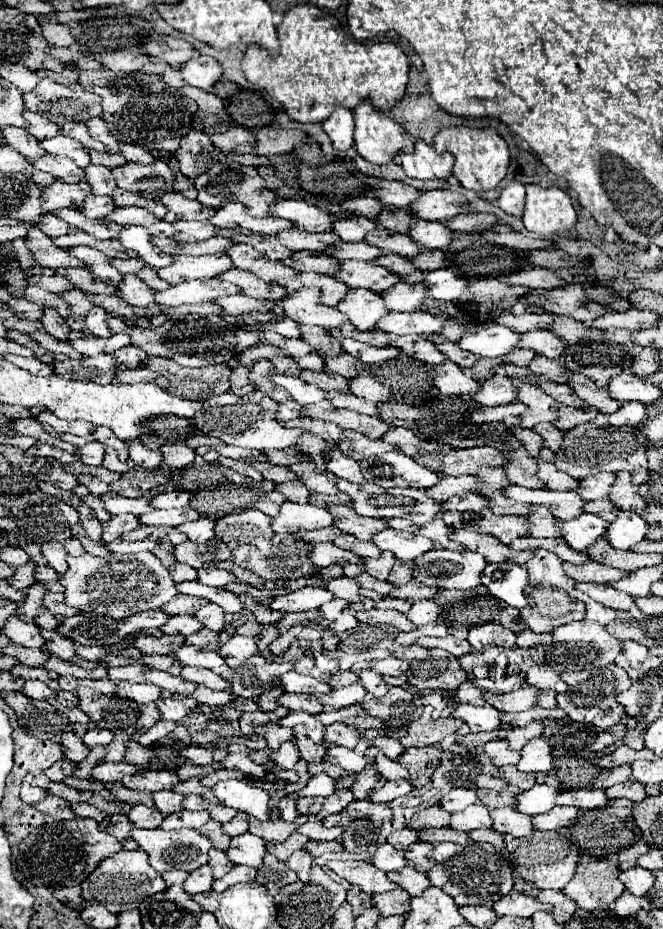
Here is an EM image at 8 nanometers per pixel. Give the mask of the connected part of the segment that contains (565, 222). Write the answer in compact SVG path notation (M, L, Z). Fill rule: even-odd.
M527 185L527 205L523 223L527 231L553 235L567 233L577 223L577 213L571 205L571 197L557 189L543 189L539 185Z

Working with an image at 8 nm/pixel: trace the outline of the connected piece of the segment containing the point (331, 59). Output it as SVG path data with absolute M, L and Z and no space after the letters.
M297 5L285 13L279 25L279 57L269 57L263 49L249 47L243 57L243 73L249 83L265 89L291 121L299 123L323 123L333 113L333 107L343 105L345 109L355 109L361 101L369 101L377 111L389 111L405 95L409 81L409 59L393 43L357 43L347 39L341 29L337 29L337 19L327 11L313 5Z

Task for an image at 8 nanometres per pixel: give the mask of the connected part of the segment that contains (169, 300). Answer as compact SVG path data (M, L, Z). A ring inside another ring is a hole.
M209 279L209 285L205 281L183 281L183 283L173 285L167 291L157 291L155 303L165 305L165 307L185 305L185 303L191 305L191 303L201 303L201 301L213 301L217 297L225 297L233 293L237 293L237 287L219 279Z

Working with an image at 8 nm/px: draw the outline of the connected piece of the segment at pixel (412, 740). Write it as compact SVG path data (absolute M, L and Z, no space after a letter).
M423 711L423 715L411 721L407 735L401 739L403 747L429 747L443 741L447 735L457 733L461 721L447 717L447 719L431 719L431 713Z

